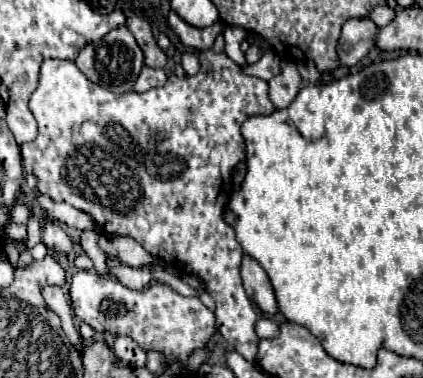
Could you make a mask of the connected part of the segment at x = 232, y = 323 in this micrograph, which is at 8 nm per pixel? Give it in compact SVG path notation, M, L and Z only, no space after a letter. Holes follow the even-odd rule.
M218 38L216 46L208 52L200 54L200 72L194 76L186 76L186 78L178 78L178 76L170 76L168 82L160 88L150 88L148 92L136 94L136 92L124 92L124 94L114 94L94 82L90 82L78 68L74 62L70 60L58 60L58 58L48 58L42 62L40 68L40 82L38 88L32 92L30 96L30 110L38 122L38 138L34 142L22 144L22 162L24 162L24 170L26 174L36 174L38 176L38 192L56 200L56 202L66 202L82 212L88 212L96 218L96 224L100 230L108 232L108 234L122 234L122 236L132 236L146 252L150 252L152 256L162 258L164 262L172 264L178 272L182 274L192 274L198 276L204 282L204 290L214 298L216 302L216 328L222 334L222 338L234 346L234 350L238 350L246 360L254 360L256 358L256 348L260 338L256 336L256 312L252 302L248 304L248 296L242 288L242 280L240 280L240 262L242 262L242 246L236 240L236 232L230 224L224 222L222 218L222 210L226 206L226 202L230 200L232 194L232 170L234 166L244 160L244 138L240 134L240 126L246 118L254 116L254 114L272 114L276 108L268 98L268 82L254 78L254 76L246 76L242 74L240 66L234 64L226 54L224 54L224 44L222 38ZM120 144L134 144L134 156L126 154L122 150Z

